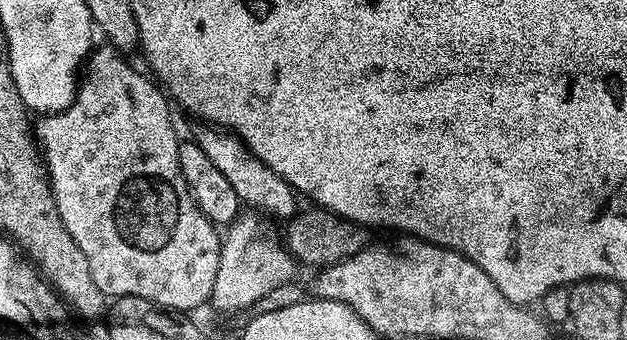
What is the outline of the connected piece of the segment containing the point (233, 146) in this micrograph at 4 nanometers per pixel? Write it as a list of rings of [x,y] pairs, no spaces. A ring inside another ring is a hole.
[[[219,126],[200,127],[204,128],[197,130],[194,142],[202,150],[202,154],[206,154],[206,158],[210,158],[210,162],[214,162],[214,166],[218,166],[218,170],[224,175],[226,182],[230,182],[230,186],[234,186],[234,194],[238,194],[241,205],[250,204],[254,207],[251,209],[257,213],[268,218],[277,216],[281,222],[287,222],[296,215],[298,211],[296,189],[291,188],[281,176],[274,174],[274,170],[270,170],[270,166],[257,160],[239,136]]]

